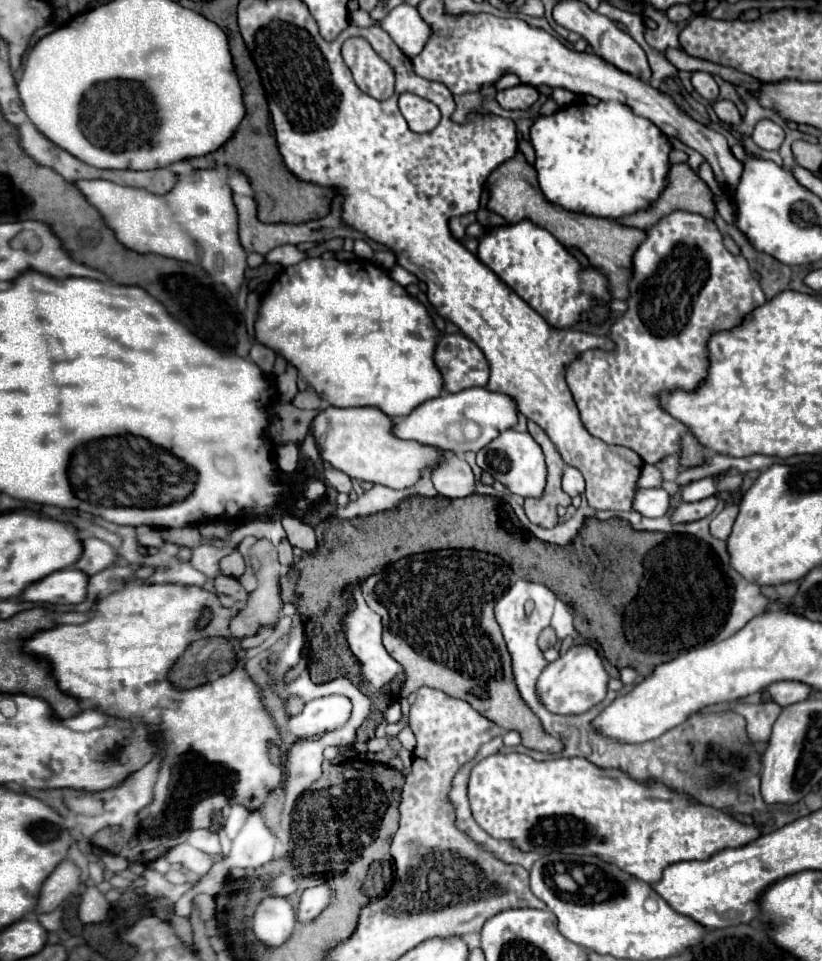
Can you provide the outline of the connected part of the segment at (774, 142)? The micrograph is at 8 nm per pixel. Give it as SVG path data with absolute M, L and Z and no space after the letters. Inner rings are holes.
M762 119L756 125L756 129L752 133L752 139L758 147L776 151L776 149L780 149L780 145L784 141L784 129L780 125L776 125L774 121L770 121L770 119Z

